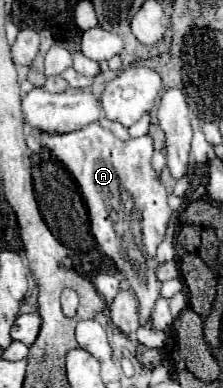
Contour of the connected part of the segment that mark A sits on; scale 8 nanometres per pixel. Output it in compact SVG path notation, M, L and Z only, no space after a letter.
M99 123L69 133L37 133L35 137L75 177L87 205L91 235L95 237L97 247L129 281L139 301L139 323L149 325L161 291L155 251L165 237L173 213L167 205L167 191L151 169L153 139L143 135L131 141L121 141Z

